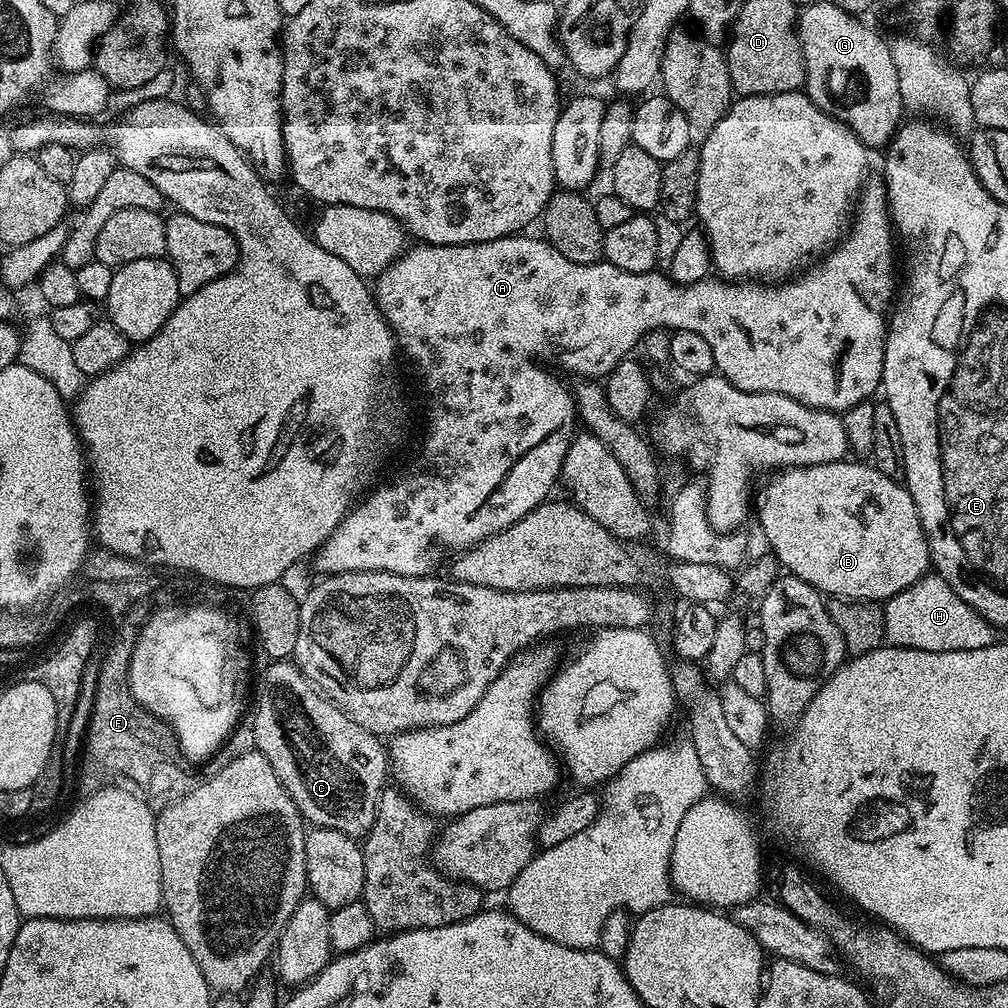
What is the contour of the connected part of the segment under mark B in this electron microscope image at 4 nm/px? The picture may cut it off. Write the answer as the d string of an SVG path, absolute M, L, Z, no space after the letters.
M851 459L836 460L832 464L815 464L805 468L785 468L769 475L764 489L754 496L754 516L760 519L760 528L772 547L778 563L784 567L785 573L797 576L802 582L814 586L825 597L839 598L844 602L887 602L891 596L897 596L902 590L914 586L923 576L929 575L932 555L928 549L928 539L922 530L922 522L918 518L918 506L914 506L914 498L901 481L886 478L871 463L851 464Z

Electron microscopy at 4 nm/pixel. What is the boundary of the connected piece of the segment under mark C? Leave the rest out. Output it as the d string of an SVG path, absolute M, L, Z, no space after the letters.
M277 660L269 663L267 666L269 668L265 670L264 677L260 680L260 697L256 700L256 717L251 717L250 720L254 734L256 735L256 748L267 758L270 766L274 766L274 774L278 774L278 778L282 782L284 789L288 792L289 798L298 806L301 816L304 817L309 825L318 828L329 828L330 830L342 830L342 834L353 838L363 838L367 836L370 829L374 826L378 802L386 787L386 781L384 781L384 779L389 779L390 776L390 761L381 737L375 736L372 732L367 732L362 726L358 726L358 722L354 722L354 718L350 718L338 705L332 703L331 700L327 700L326 697L304 677L302 670L294 662Z

